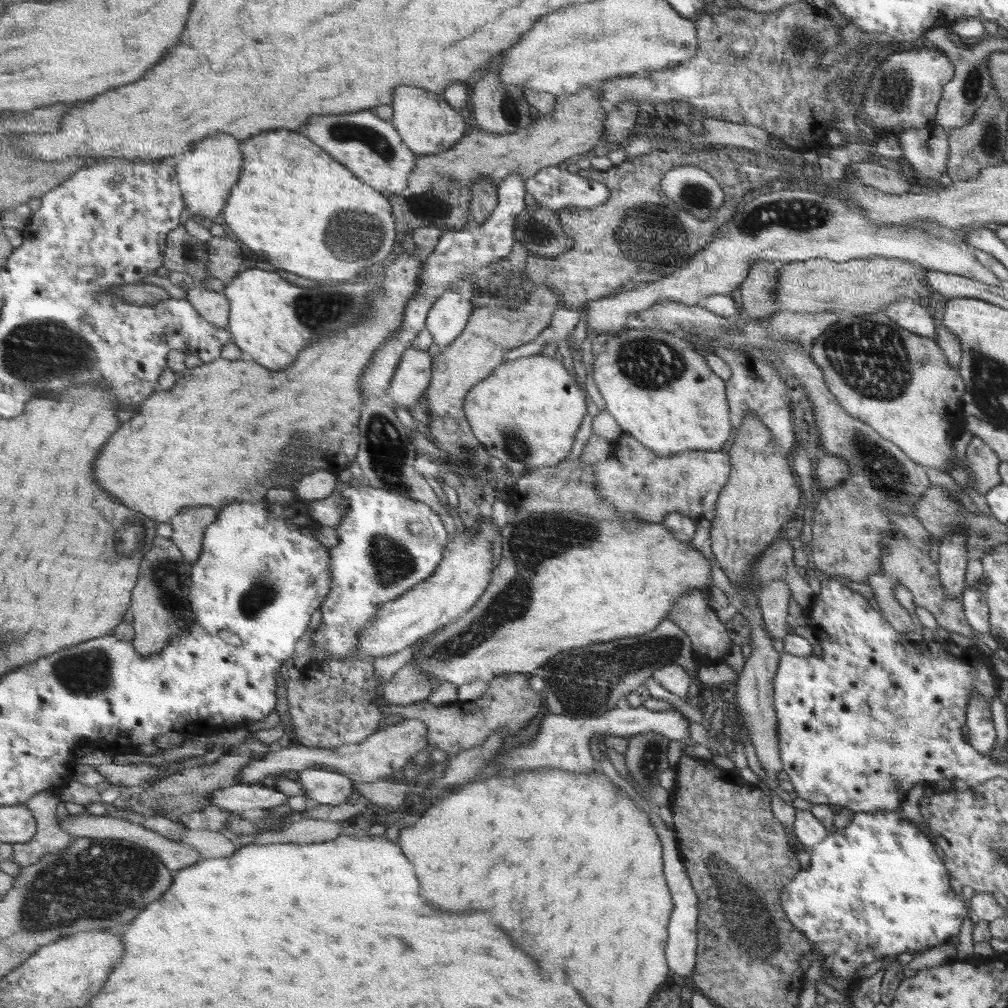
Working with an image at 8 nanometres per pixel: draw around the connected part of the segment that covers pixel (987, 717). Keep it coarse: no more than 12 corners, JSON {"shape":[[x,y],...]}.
{"shape":[[967,700],[971,745],[988,755],[996,743],[991,704]]}

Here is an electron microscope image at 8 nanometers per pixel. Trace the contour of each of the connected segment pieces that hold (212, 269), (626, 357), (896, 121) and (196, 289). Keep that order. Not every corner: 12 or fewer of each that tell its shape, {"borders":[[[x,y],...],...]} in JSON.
{"borders":[[[227,237],[210,241],[208,275],[231,281],[242,267],[240,246]],[[662,328],[607,341],[592,380],[652,453],[720,451],[724,380]],[[936,47],[888,56],[862,94],[880,136],[924,128],[955,65]],[[196,283],[187,298],[200,314],[226,328],[231,300]]]}

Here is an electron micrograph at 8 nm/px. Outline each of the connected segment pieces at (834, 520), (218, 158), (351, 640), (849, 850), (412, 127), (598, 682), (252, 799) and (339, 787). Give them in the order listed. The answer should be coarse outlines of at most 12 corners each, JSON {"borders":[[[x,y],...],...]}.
{"borders":[[[802,344],[776,352],[810,396],[846,480],[817,503],[808,551],[854,582],[906,539],[929,468],[850,416]],[[232,134],[176,164],[195,218],[224,213],[243,164]],[[363,482],[330,548],[313,644],[342,661],[383,604],[435,574],[424,501]],[[896,810],[782,889],[821,978],[948,943],[969,912]],[[396,88],[390,120],[419,156],[437,155],[466,134],[440,93]],[[643,635],[559,652],[539,670],[549,714],[600,716],[670,664],[695,678],[690,636]],[[262,783],[220,789],[208,806],[232,814],[270,809],[288,796]],[[322,767],[298,772],[315,804],[346,804],[356,779]]]}

